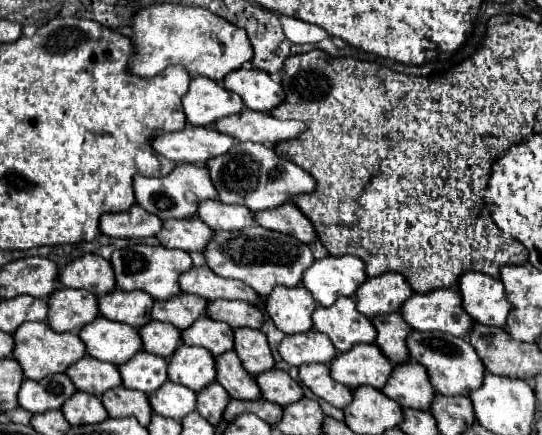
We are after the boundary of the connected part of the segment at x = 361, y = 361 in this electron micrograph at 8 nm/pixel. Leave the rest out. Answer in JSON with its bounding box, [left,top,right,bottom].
[329,344,393,388]

